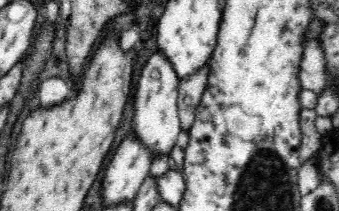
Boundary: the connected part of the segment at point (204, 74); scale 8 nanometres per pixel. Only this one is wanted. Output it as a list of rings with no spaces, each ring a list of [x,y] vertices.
[[[209,66],[198,70],[189,78],[179,81],[178,87],[178,115],[180,120],[181,132],[176,140],[176,145],[183,151],[188,147],[189,142],[189,129],[195,122],[197,114],[197,107],[200,103],[204,87],[206,87],[206,79],[208,79]]]

